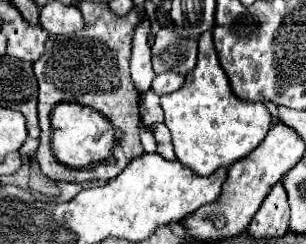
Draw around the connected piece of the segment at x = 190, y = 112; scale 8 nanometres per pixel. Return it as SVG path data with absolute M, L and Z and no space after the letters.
M212 29L200 37L198 63L184 87L162 95L160 105L164 111L164 125L172 133L176 159L198 175L210 175L218 167L228 167L246 157L260 145L272 127L272 113L264 103L248 103L232 93L230 81L212 45Z

